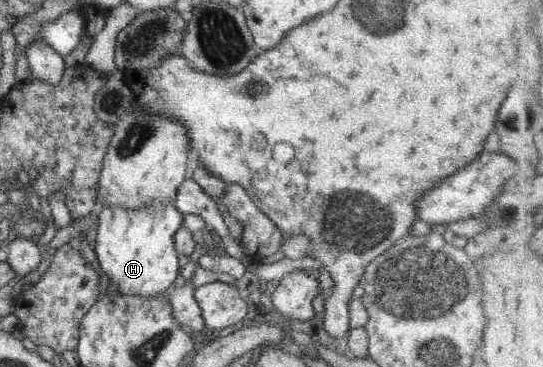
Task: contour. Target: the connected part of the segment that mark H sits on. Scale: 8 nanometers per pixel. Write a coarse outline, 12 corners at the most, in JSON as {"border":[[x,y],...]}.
{"border":[[172,203],[103,207],[94,247],[119,293],[150,298],[179,273]]}

